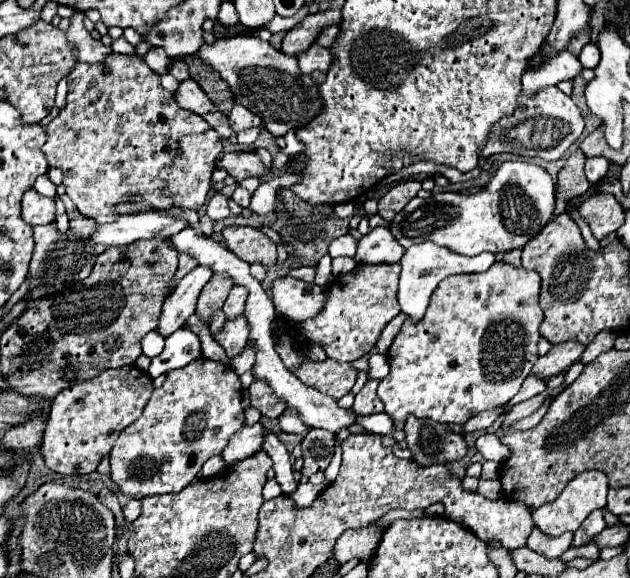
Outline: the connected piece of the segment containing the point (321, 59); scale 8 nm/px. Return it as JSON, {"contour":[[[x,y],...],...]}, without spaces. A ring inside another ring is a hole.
{"contour":[[[313,45],[311,49],[295,55],[299,61],[299,71],[309,75],[311,71],[327,71],[331,65],[331,53],[329,49],[321,45]]]}

